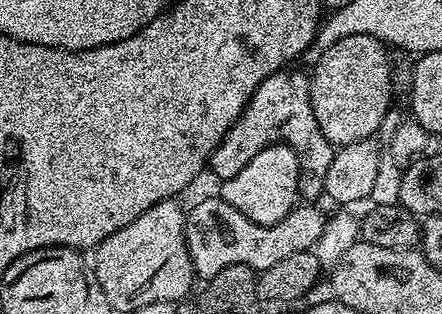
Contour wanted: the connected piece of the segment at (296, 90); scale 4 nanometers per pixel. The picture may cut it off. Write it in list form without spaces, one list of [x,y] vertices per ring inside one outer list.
[[[280,70],[273,73],[269,78],[265,78],[265,82],[261,82],[261,86],[257,86],[257,90],[249,98],[247,105],[243,107],[243,113],[237,118],[237,122],[233,122],[233,126],[219,141],[219,145],[213,150],[209,161],[209,172],[211,168],[212,174],[218,179],[217,181],[224,182],[233,178],[261,150],[265,150],[274,144],[287,144],[295,151],[299,159],[299,190],[302,199],[307,202],[314,201],[311,199],[315,196],[315,188],[317,192],[317,182],[322,181],[323,175],[329,169],[329,164],[333,162],[336,149],[321,134],[319,123],[313,114],[310,79],[304,73],[302,76],[299,72],[291,71]]]

